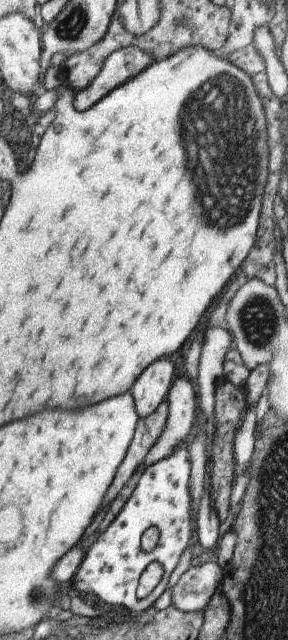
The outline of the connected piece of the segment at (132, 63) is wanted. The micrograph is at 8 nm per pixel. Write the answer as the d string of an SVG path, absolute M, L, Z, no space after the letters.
M134 46L113 52L104 61L98 76L86 88L75 93L74 110L85 111L93 107L109 92L138 76L154 62L156 62L154 56Z

